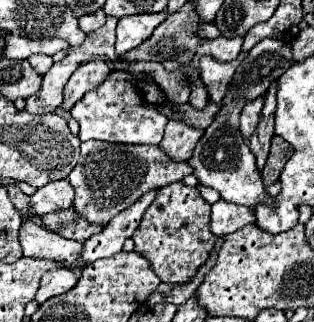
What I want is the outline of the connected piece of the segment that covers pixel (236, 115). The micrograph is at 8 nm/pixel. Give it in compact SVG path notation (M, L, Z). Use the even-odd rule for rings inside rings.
M264 39L256 43L244 57L244 61L238 65L228 85L226 97L220 105L220 111L216 113L212 125L204 131L204 135L196 143L192 157L186 161L194 169L194 175L198 177L200 185L216 189L220 197L228 203L236 203L244 207L256 207L258 203L272 203L272 197L268 197L264 191L262 177L256 169L256 159L238 131L238 119L240 119L244 105L264 95L268 87L272 85L272 81L284 75L292 63L294 59L292 59L290 43L284 43L278 39Z

